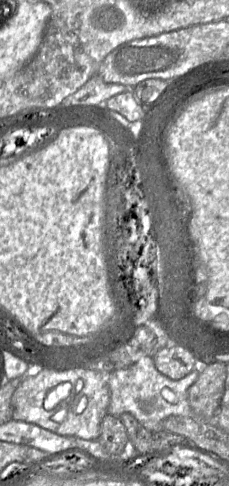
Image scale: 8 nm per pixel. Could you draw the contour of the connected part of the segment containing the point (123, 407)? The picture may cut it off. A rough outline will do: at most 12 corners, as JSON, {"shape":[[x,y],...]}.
{"shape":[[152,357],[110,374],[107,414],[150,432],[169,416],[203,419],[188,389],[204,369],[172,380]]}

